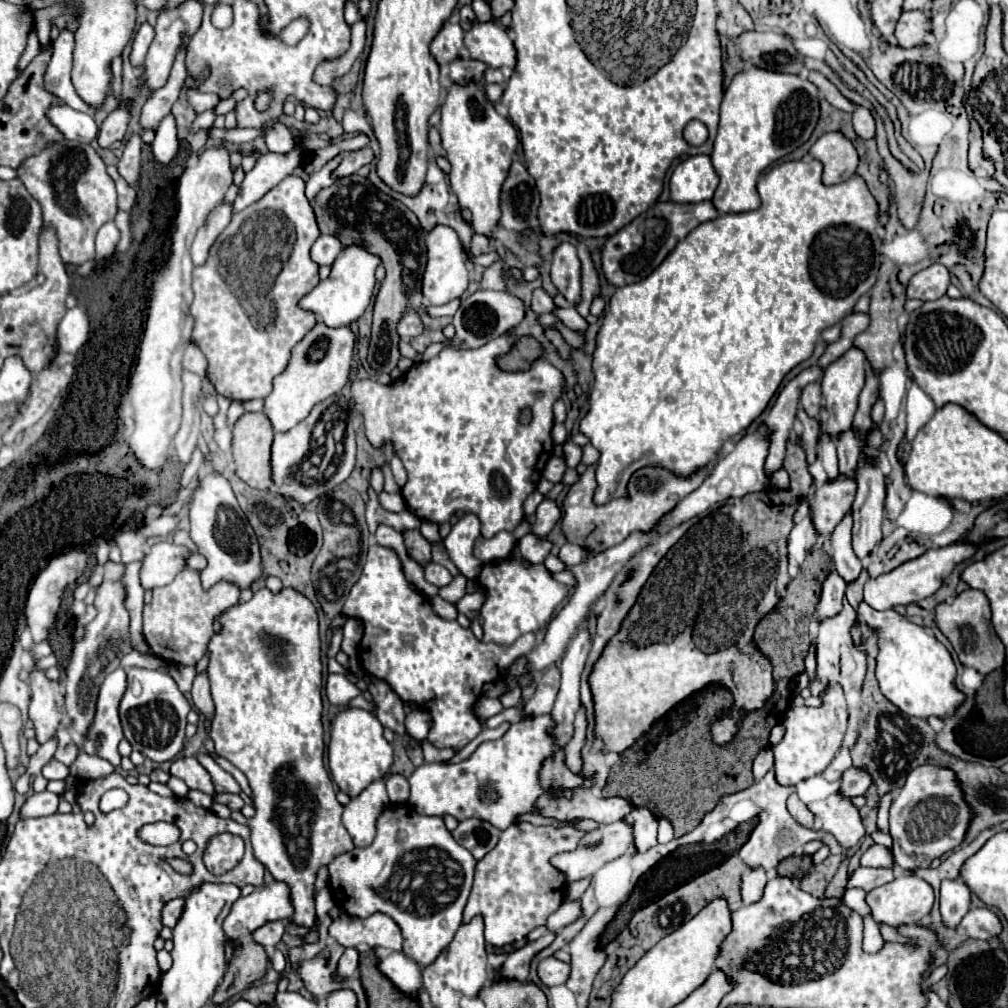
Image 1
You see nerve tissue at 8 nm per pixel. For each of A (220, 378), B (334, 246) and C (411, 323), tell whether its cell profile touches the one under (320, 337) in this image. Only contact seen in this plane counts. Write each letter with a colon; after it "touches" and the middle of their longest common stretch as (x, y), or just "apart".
A: touches (288, 360)
B: apart
C: apart

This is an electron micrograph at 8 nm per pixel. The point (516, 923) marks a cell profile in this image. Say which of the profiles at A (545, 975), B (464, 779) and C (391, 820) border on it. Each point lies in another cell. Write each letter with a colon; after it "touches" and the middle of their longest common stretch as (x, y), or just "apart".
A: apart
B: touches (508, 826)
C: touches (470, 891)

